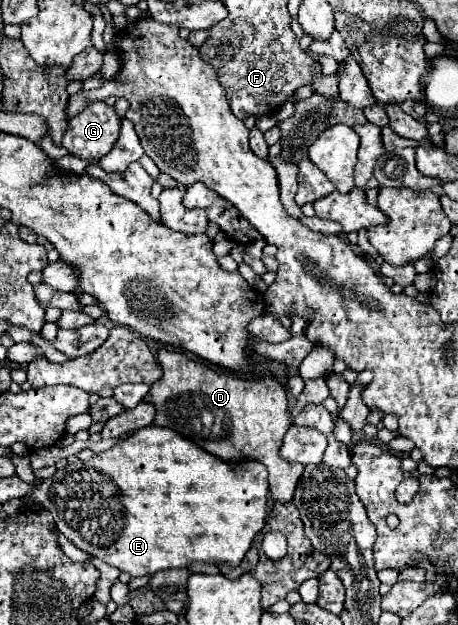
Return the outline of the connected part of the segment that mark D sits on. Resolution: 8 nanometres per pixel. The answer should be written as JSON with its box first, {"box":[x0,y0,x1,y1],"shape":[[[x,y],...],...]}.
{"box":[144,349,304,503],"shape":[[[160,349],[158,361],[164,375],[160,381],[152,383],[152,389],[144,399],[156,407],[154,423],[178,431],[186,439],[194,441],[200,449],[230,465],[244,459],[262,463],[268,471],[270,497],[280,503],[292,501],[304,465],[288,463],[278,455],[282,439],[292,425],[284,385],[270,375],[228,377],[224,371],[190,359],[182,351]]]}

